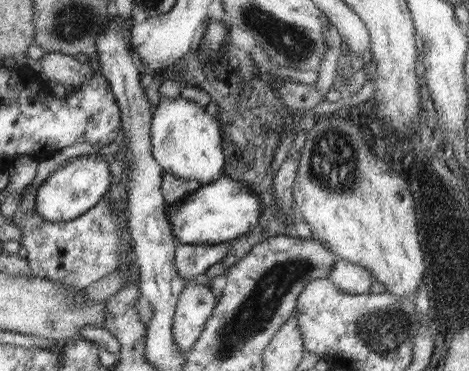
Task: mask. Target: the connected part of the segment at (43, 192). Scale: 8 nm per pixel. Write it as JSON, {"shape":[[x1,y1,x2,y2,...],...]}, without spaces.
{"shape":[[100,155,72,158,44,180,36,192,35,211,50,222,66,222,82,216,107,196,112,184,110,165]]}

